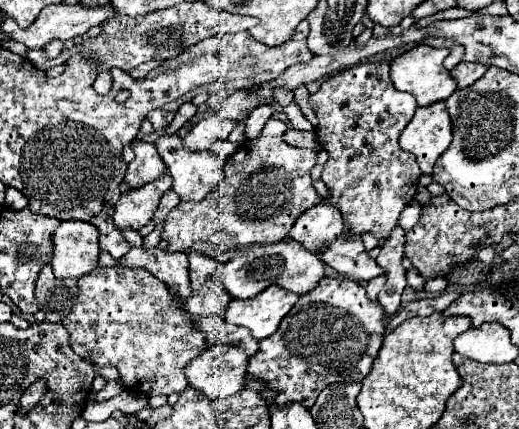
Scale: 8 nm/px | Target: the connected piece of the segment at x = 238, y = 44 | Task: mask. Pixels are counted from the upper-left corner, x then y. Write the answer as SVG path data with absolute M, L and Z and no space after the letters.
M301 21L301 25L297 25L297 33L293 33L293 37L289 41L285 41L283 45L279 45L279 47L267 47L267 45L255 41L249 33L210 37L187 48L186 51L177 57L165 61L157 69L176 67L179 64L187 63L195 55L217 54L217 57L225 57L229 61L229 71L225 75L225 81L221 81L221 83L225 83L226 85L221 85L221 89L225 89L230 95L237 90L251 89L251 87L257 87L257 85L261 85L265 81L271 81L273 77L279 77L287 67L291 67L295 63L307 63L307 61L311 61L313 53L309 53L307 43L305 43L307 35L309 35L309 25L307 25L307 21Z

